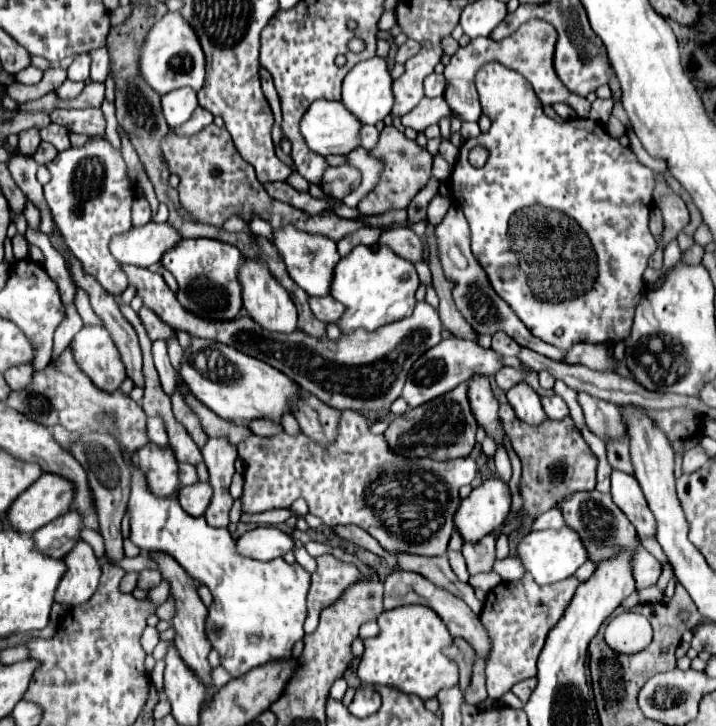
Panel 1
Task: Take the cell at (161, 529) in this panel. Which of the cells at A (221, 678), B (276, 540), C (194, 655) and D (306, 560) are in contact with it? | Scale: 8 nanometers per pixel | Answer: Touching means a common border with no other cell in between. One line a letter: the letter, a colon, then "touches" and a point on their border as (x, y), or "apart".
A: touches (226, 671)
B: touches (252, 557)
C: touches (177, 563)
D: touches (303, 567)

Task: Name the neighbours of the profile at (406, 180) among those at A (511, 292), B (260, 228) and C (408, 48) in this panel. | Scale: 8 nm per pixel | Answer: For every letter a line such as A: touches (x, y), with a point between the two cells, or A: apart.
A: apart
B: apart
C: apart

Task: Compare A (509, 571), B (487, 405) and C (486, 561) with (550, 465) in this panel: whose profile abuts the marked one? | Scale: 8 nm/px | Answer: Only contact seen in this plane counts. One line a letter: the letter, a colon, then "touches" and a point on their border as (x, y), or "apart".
A: apart
B: touches (500, 420)
C: apart

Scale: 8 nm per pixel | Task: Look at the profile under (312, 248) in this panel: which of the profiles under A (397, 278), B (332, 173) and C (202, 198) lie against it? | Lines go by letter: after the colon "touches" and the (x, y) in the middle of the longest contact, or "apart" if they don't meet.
A: touches (333, 275)
B: apart
C: touches (305, 231)

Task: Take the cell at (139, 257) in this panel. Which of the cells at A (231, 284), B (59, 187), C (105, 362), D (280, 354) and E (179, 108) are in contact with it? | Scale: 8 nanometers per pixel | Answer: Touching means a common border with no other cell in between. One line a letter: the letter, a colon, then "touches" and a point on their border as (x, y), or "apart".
A: touches (168, 249)
B: touches (110, 249)
C: apart
D: touches (135, 265)
E: apart

